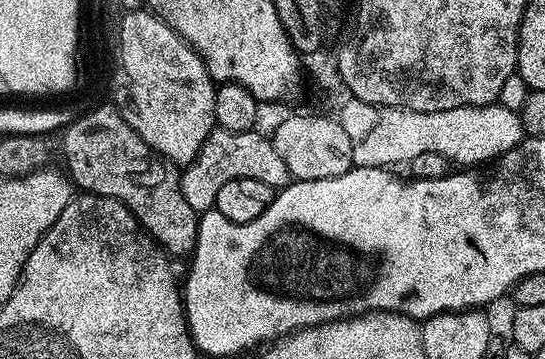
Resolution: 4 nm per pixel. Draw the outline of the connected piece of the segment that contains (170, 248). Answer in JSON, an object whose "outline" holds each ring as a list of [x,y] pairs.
{"outline":[[[110,104],[99,110],[90,108],[63,129],[60,137],[65,173],[79,191],[123,202],[167,255],[193,255],[200,214],[184,200],[179,167],[154,153],[119,110]]]}

